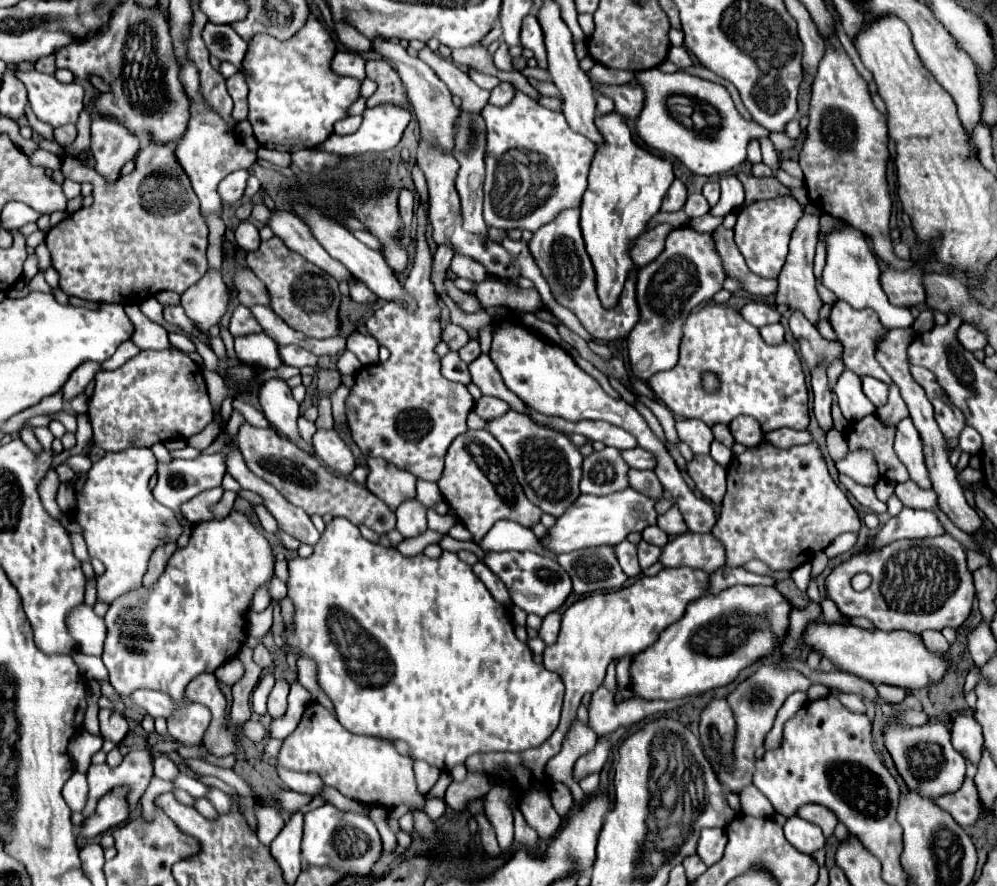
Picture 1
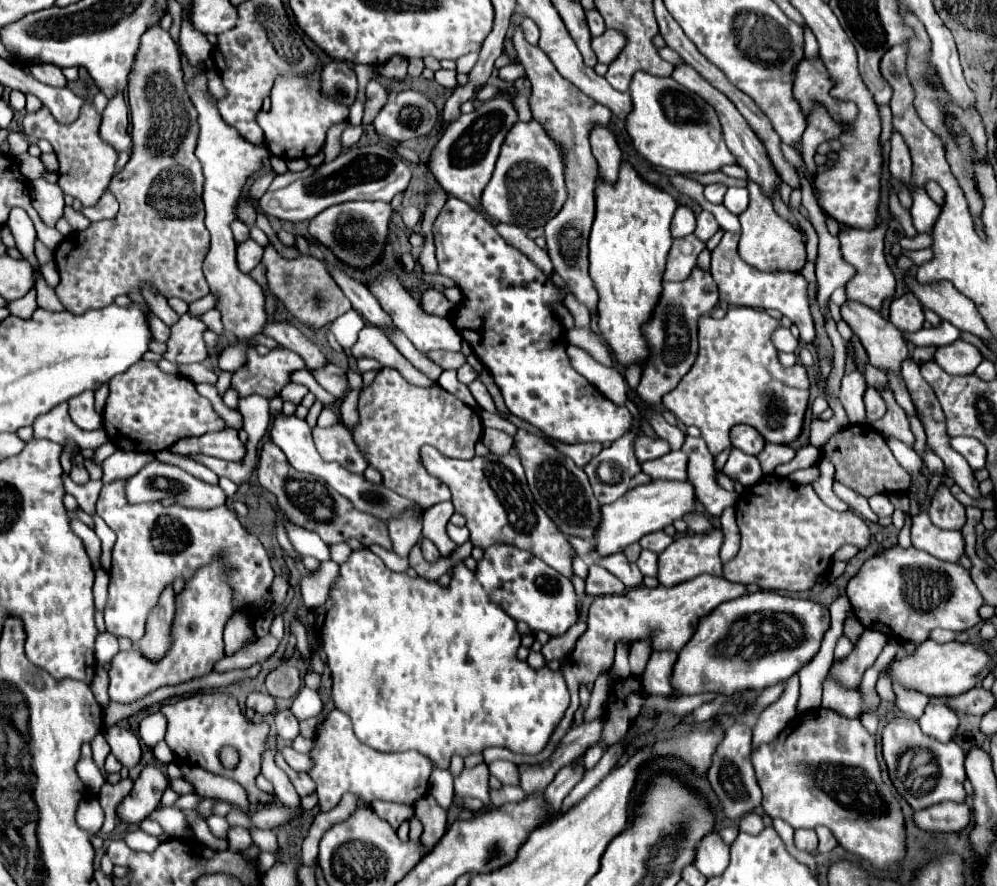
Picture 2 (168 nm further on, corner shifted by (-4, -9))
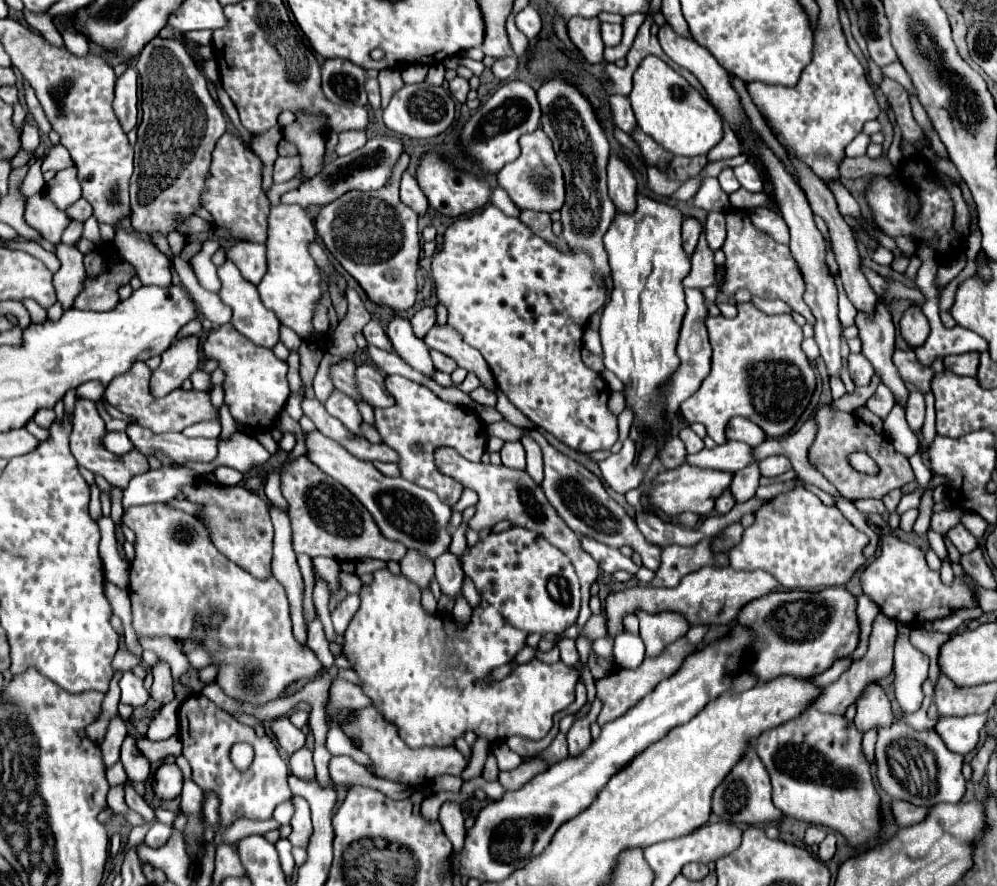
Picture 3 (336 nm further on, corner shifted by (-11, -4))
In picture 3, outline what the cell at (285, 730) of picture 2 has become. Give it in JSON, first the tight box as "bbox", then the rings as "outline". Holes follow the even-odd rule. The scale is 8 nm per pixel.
{"bbox":[270,716,304,756],"outline":[[[282,716],[282,718],[276,718],[272,724],[270,724],[270,732],[272,736],[276,738],[278,746],[288,754],[292,756],[296,750],[300,750],[304,746],[304,732],[298,730],[290,720],[288,716]]]}

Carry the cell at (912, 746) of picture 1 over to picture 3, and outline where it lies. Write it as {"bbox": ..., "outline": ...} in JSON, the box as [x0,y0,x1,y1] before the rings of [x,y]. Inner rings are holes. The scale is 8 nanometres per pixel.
{"bbox":[876,718,966,808],"outline":[[[902,718],[890,726],[876,726],[876,780],[880,788],[894,800],[906,800],[916,806],[930,808],[940,802],[956,804],[964,798],[966,780],[962,776],[962,756],[950,752],[934,730],[918,732]]]}

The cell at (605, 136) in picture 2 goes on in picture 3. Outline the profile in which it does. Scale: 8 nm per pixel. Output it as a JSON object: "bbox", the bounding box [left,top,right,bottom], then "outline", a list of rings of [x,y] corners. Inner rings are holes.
{"bbox":[608,156,636,214],"outline":[[[610,156],[608,162],[608,194],[620,214],[636,210],[636,180],[618,156]]]}

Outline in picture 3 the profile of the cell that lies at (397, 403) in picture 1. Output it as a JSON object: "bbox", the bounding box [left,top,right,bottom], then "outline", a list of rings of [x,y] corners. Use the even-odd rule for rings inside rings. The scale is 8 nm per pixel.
{"bbox":[374,376,488,506],"outline":[[[388,376],[386,388],[396,398],[396,406],[384,408],[384,410],[374,408],[376,428],[384,444],[388,444],[400,454],[398,466],[400,466],[402,478],[436,492],[442,502],[446,502],[448,506],[454,506],[460,500],[464,486],[454,478],[444,476],[436,468],[434,450],[440,446],[448,446],[448,448],[454,448],[466,460],[480,462],[482,454],[486,452],[486,440],[488,440],[486,424],[476,416],[474,410],[444,402],[430,388],[416,384],[404,376]]]}

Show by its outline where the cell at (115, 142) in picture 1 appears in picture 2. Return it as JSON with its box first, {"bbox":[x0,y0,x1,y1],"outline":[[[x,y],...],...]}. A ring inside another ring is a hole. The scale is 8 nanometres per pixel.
{"bbox":[99,97,131,153],"outline":[[[115,97],[109,101],[103,111],[103,121],[99,127],[99,135],[105,143],[109,143],[117,153],[131,153],[131,135],[127,131],[129,111],[123,97]]]}

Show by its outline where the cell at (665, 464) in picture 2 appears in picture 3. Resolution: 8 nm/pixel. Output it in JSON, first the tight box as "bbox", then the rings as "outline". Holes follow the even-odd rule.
{"bbox":[688,442,758,470],"outline":[[[726,442],[722,446],[716,446],[712,450],[704,448],[698,454],[688,456],[688,464],[700,466],[700,468],[714,468],[714,470],[742,470],[750,464],[756,464],[758,460],[754,458],[754,450],[748,444],[742,442]]]}

